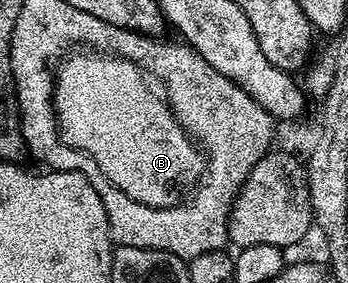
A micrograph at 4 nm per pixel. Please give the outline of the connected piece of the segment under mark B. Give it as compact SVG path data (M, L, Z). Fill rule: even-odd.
M101 50L74 52L55 72L57 135L69 148L84 152L127 198L152 208L172 208L182 199L181 188L196 185L203 171L202 149L181 129L168 103L145 85L137 64Z

